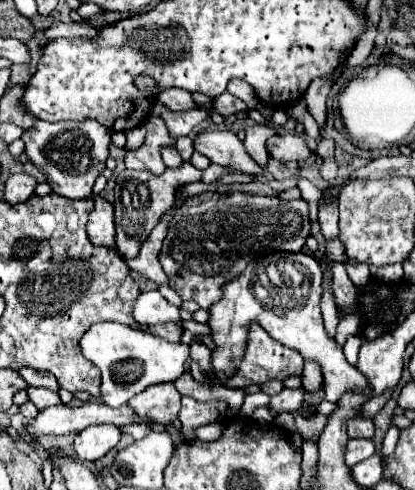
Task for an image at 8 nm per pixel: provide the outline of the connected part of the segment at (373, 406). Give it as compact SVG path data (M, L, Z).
M387 389L383 395L377 395L377 397L373 397L373 399L369 399L363 407L361 407L361 411L363 411L363 417L367 417L367 419L371 419L385 403L387 403L387 399L391 397L391 393L393 393L393 389Z

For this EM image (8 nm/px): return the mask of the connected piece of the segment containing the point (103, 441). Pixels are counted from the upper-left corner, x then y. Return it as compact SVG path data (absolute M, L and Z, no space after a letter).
M93 425L89 429L83 429L77 439L75 439L75 451L81 459L87 461L97 461L101 457L105 457L111 449L117 447L117 443L121 441L123 431L117 425Z

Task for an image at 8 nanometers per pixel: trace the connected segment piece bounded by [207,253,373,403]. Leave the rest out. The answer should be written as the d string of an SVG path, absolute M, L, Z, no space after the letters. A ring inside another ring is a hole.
M275 253L251 261L237 281L229 281L223 289L223 299L209 309L209 325L213 329L213 341L217 349L213 351L213 369L217 381L223 383L225 377L233 375L242 359L251 323L259 323L275 341L295 349L305 361L317 361L325 381L325 399L335 403L345 393L365 393L371 395L371 385L367 377L351 363L347 363L341 347L323 329L321 309L321 267L315 257L305 253Z

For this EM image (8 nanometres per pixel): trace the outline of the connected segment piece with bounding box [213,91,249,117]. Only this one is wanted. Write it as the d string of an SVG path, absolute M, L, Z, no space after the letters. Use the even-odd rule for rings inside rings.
M223 93L223 95L219 95L219 97L215 97L215 109L213 111L217 111L219 115L223 115L223 117L227 117L227 115L237 115L237 113L241 113L241 111L247 111L249 107L243 103L243 101L239 101L237 97L233 97L231 93Z

